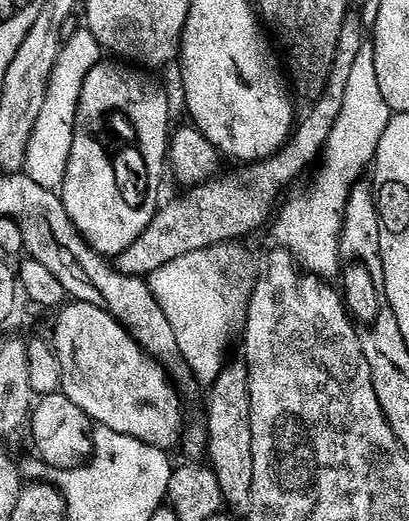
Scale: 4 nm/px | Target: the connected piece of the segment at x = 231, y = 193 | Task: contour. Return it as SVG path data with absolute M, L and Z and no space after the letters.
M347 16L340 27L340 37L336 43L336 59L332 63L332 71L328 85L319 101L313 102L306 117L299 116L286 144L282 148L257 163L246 163L239 173L230 173L227 177L215 176L185 190L183 197L167 203L154 214L152 223L128 247L118 254L116 267L124 275L149 278L150 274L160 271L172 259L180 259L184 255L192 255L210 245L225 245L237 242L238 237L246 237L254 233L262 224L271 220L280 198L287 192L286 188L309 167L319 160L322 150L336 125L336 119L344 107L344 91L348 91L348 75L352 75L352 67L358 62L356 55L364 53L362 46L362 25L354 18Z

